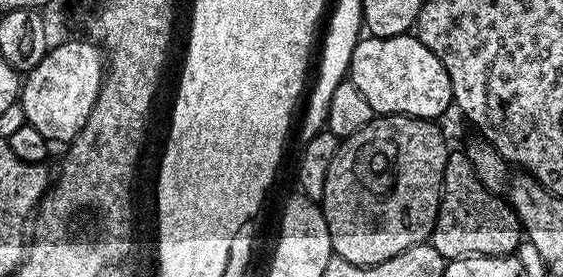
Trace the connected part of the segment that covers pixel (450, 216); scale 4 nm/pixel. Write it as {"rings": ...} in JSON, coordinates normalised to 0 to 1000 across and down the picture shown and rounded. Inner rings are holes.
{"rings":[[[796,549],[787,621],[787,693],[780,700],[780,773],[762,877],[789,935],[812,928],[906,928],[925,874],[925,816],[915,758],[892,708],[870,697],[847,646],[828,549]]]}

